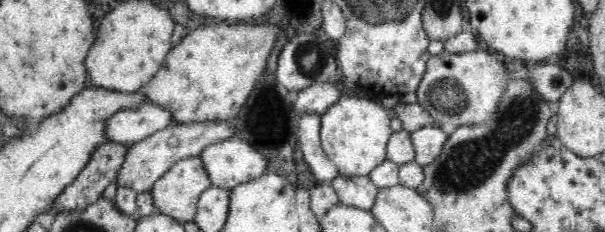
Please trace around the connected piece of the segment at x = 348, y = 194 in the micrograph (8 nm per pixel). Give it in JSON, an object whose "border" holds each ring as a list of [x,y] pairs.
{"border":[[[340,174],[331,180],[338,201],[347,206],[371,211],[375,203],[375,197],[379,189],[370,180],[369,174],[366,176],[350,176]]]}

